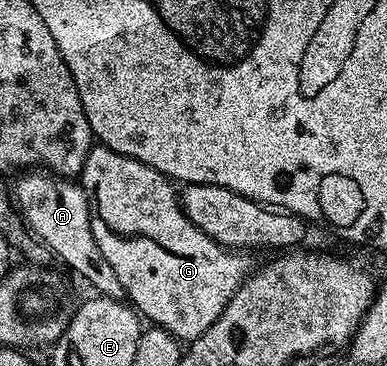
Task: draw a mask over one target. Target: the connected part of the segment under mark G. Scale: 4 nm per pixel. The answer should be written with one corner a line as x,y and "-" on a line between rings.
102,145
92,146
91,152
85,157
81,186
90,207
93,241
97,243
97,249
101,249
105,261
109,261
113,273
117,273
117,281
121,281
130,306
144,320
151,319
147,321
154,326
164,327
180,341
201,337
201,333
205,333
205,329
209,329
209,325
221,317
233,293
237,293
237,289
251,274
252,256
222,247
201,233
201,229
197,229
197,225
183,215
181,195
176,184
157,169
133,157
125,157

